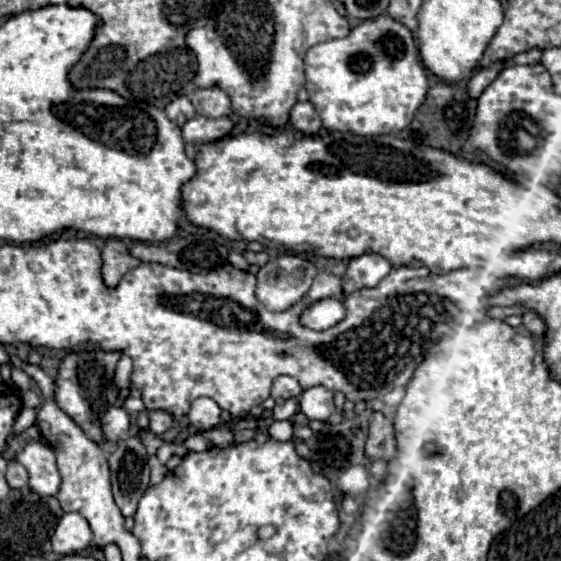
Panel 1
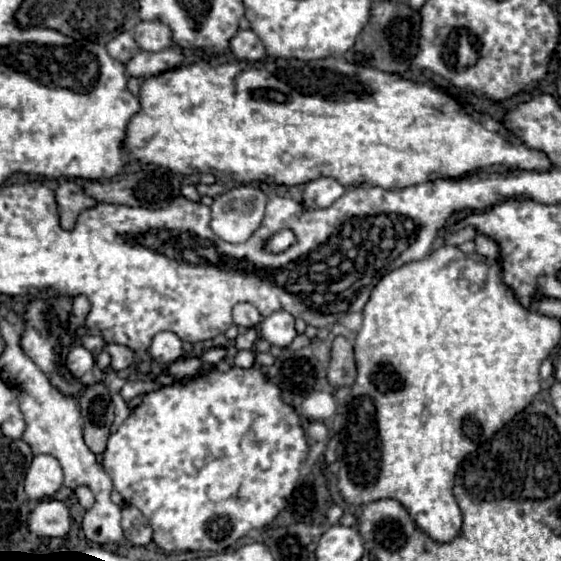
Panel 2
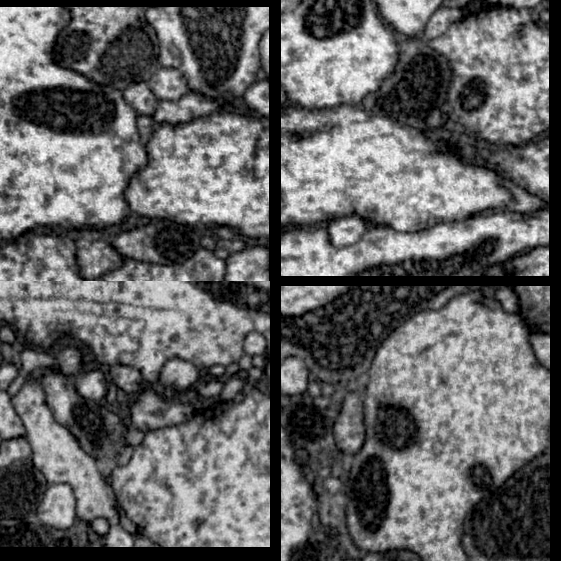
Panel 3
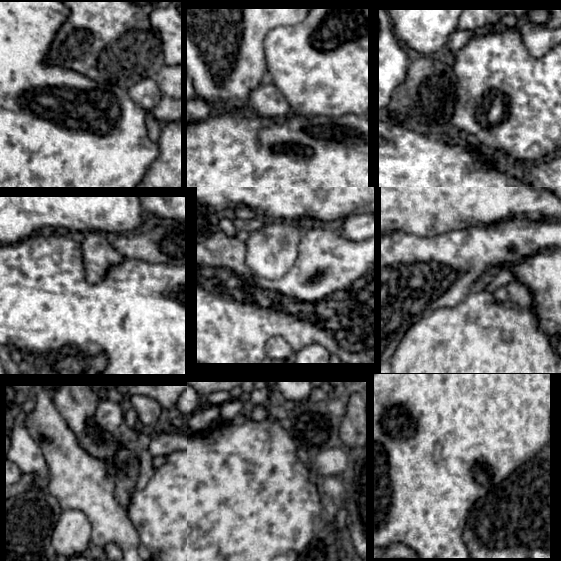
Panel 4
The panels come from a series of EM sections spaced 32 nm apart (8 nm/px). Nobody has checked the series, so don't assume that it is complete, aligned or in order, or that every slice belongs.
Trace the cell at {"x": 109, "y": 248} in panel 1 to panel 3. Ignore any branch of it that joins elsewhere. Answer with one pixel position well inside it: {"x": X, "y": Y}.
{"x": 96, "y": 256}

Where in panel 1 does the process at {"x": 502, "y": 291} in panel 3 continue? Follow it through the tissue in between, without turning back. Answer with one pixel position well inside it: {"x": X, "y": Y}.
{"x": 535, "y": 324}

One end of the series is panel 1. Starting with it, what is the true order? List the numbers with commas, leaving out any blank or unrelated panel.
1, 2, 4, 3

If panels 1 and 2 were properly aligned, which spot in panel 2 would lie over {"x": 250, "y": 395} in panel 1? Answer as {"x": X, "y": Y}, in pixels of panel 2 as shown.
{"x": 212, "y": 326}

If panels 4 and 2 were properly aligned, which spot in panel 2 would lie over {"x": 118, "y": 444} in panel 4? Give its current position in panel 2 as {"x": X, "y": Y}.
{"x": 90, "y": 388}

